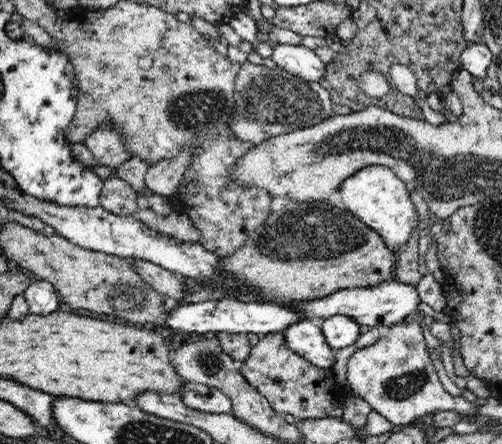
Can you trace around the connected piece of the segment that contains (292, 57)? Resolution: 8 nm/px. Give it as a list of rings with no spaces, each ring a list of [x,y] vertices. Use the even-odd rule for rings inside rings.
[[[279,44],[273,48],[271,59],[282,70],[308,82],[320,82],[327,75],[327,65],[314,50],[304,45]]]

